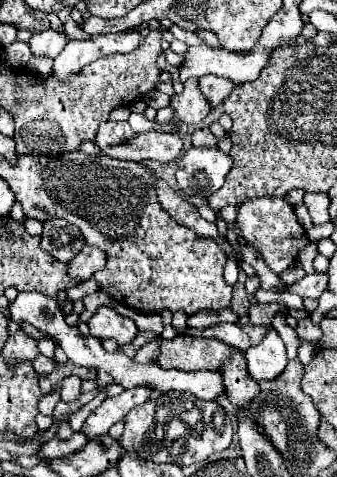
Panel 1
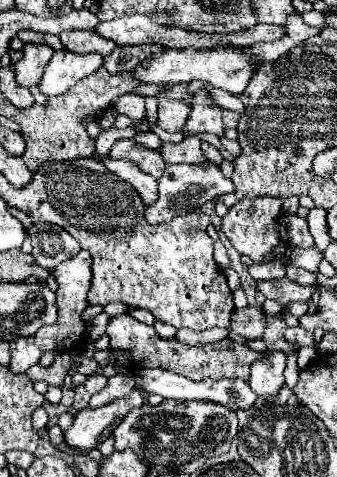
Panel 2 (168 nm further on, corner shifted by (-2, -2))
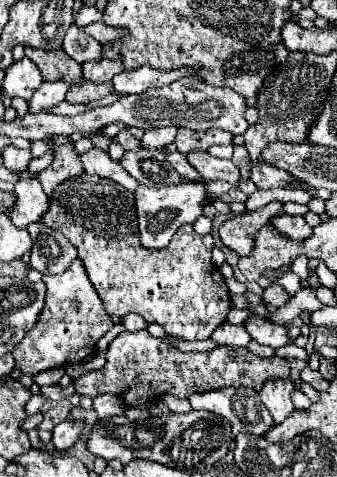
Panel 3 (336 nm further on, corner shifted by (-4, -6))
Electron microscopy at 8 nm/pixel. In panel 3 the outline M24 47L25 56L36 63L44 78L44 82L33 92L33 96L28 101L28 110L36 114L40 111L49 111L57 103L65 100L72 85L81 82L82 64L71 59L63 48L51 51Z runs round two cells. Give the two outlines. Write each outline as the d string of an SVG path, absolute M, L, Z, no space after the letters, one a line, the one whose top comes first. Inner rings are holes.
M30 46L24 47L25 56L36 63L42 71L44 81L62 79L62 81L66 81L70 85L81 82L81 78L83 78L82 64L71 59L63 48L51 51L39 50L39 48Z
M62 79L44 81L28 101L29 112L39 114L40 111L49 111L57 103L65 100L71 86L70 83L62 81Z

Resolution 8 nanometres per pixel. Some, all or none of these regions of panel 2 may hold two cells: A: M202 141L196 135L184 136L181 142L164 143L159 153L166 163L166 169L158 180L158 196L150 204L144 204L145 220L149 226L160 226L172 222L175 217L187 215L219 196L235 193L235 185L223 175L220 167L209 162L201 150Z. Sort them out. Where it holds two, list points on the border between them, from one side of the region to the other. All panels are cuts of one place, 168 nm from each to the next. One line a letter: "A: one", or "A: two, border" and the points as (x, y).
A: two, border (208, 161), (205, 165), (190, 165), (187, 163), (166, 164)

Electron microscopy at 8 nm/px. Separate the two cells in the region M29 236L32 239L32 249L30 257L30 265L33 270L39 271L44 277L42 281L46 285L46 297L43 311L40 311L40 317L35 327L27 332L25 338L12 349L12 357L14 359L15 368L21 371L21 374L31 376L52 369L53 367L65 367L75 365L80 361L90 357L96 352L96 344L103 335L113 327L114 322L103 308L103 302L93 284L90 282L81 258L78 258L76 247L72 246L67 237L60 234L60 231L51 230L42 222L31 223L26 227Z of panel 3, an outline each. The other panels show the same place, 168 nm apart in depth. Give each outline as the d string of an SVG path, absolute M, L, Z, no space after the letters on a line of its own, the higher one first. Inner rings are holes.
M42 222L31 223L26 231L32 239L30 265L42 275L60 275L78 259L76 247L60 231L51 230Z
M81 258L73 260L64 273L44 276L42 281L46 285L46 297L43 311L40 311L39 321L35 327L31 328L31 331L27 332L25 338L12 349L15 368L18 368L21 374L31 376L53 367L63 366L67 368L68 365L75 365L86 359L86 357L95 354L98 340L102 339L103 335L114 325L85 272Z

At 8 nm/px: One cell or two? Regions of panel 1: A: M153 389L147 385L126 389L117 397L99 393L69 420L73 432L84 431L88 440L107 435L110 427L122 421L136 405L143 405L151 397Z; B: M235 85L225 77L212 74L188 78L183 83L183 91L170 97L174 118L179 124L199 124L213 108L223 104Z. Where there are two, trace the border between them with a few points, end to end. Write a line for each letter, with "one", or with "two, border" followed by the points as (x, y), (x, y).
A: two, border (106, 396), (100, 405), (85, 418), (82, 429)
B: two, border (199, 78), (198, 84), (201, 92), (212, 108)

